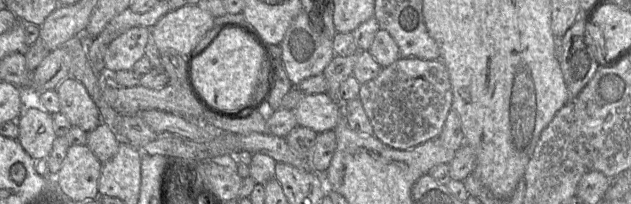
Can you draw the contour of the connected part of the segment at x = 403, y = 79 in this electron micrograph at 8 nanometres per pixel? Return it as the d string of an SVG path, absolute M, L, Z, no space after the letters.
M400 58L359 89L359 99L373 127L373 135L382 143L402 150L440 134L452 98L449 73L441 59Z

